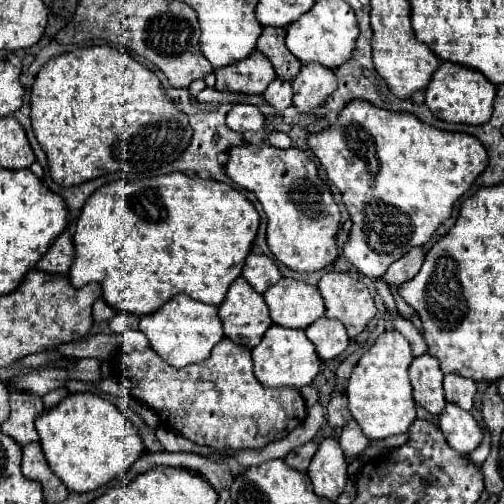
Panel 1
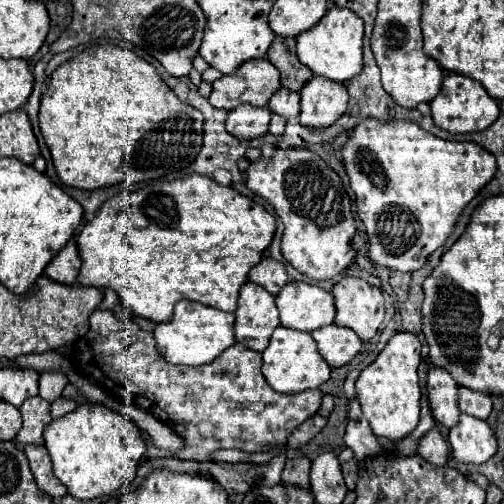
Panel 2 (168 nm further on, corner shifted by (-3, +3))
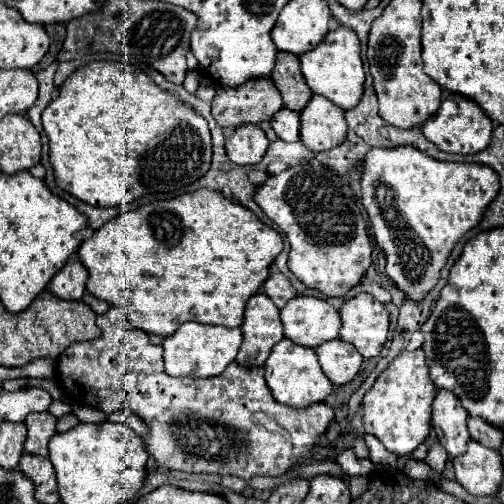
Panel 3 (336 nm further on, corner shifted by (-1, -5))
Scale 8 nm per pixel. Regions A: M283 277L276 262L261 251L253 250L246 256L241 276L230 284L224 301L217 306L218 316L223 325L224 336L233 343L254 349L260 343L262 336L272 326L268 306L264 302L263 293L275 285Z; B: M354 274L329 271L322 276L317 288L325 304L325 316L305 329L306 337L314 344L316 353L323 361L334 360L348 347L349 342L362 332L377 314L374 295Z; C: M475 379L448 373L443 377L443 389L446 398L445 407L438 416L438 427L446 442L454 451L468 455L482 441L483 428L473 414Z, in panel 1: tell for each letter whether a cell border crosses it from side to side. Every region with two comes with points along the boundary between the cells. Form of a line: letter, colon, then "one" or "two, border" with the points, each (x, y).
A: two, border (240, 276), (251, 286), (262, 294)
B: two, border (325, 316), (338, 320), (351, 339)
C: two, border (446, 402), (455, 402), (462, 408), (472, 411)

